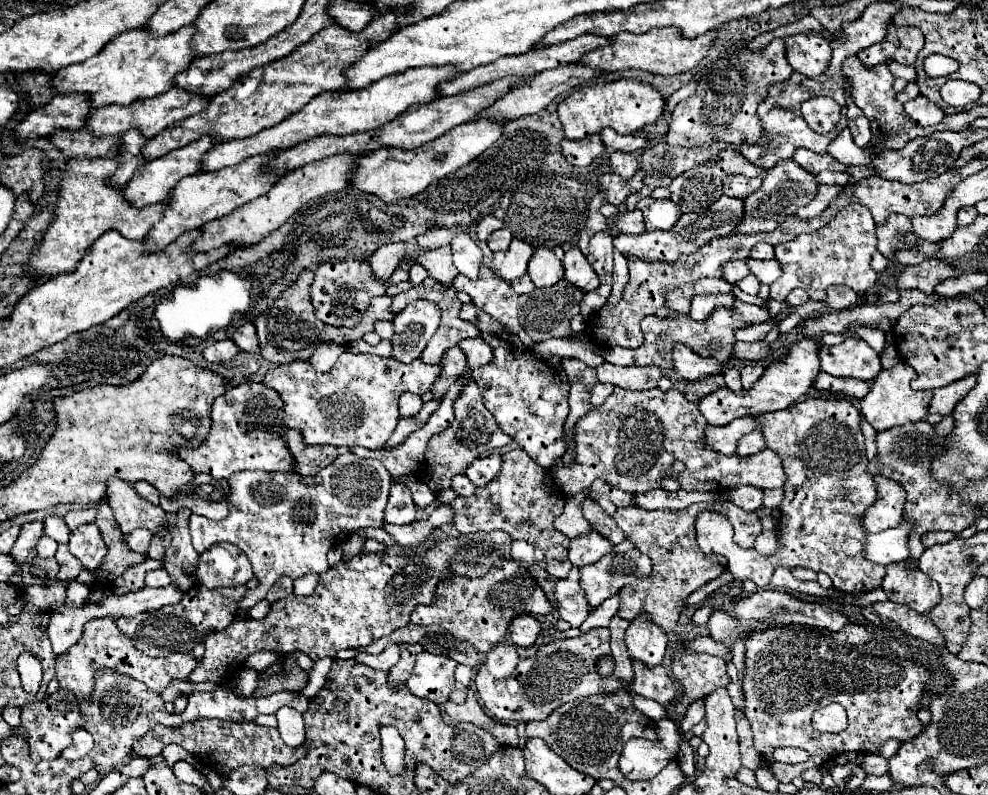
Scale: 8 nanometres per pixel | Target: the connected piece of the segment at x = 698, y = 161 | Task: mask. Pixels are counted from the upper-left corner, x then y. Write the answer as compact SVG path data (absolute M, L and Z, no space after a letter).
M649 143L643 151L641 151L641 169L645 171L645 187L641 193L631 195L625 201L625 207L629 211L637 209L637 201L641 197L648 197L656 187L669 187L669 183L685 173L700 165L706 164L716 151L691 151L691 149L683 149L683 147L669 147L667 143Z

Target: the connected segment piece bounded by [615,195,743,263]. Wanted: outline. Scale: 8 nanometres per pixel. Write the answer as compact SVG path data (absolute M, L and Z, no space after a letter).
M723 195L719 201L715 201L709 209L705 209L701 213L681 215L681 219L669 231L649 231L649 233L641 233L641 235L617 233L615 235L615 249L625 257L639 257L645 261L673 263L679 255L697 253L709 239L729 235L731 229L741 221L741 217L743 217L743 201Z

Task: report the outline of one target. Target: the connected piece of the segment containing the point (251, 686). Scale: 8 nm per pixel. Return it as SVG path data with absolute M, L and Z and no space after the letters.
M243 667L243 671L237 675L237 681L235 681L235 687L233 687L239 693L239 697L251 697L251 693L257 687L257 677L259 677L257 671Z

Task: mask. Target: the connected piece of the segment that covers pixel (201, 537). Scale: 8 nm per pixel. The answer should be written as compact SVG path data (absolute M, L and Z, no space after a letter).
M345 451L343 455L339 455L329 467L325 467L319 475L315 477L303 477L299 473L261 473L261 471L241 471L241 473L233 473L229 477L229 487L231 487L231 499L229 499L229 515L221 521L211 521L211 519L205 519L201 515L191 515L189 519L189 527L191 527L191 539L193 539L193 547L197 553L203 553L205 549L209 549L213 543L231 543L231 545L237 545L251 561L253 565L253 571L255 571L255 577L259 581L259 587L253 589L253 591L247 591L245 597L239 601L239 609L251 609L255 603L259 603L261 599L265 599L269 587L283 575L289 575L291 579L299 579L307 573L325 573L329 569L329 563L327 562L327 551L331 547L337 545L337 541L343 541L347 535L351 535L353 531L357 531L359 527L381 527L383 525L383 513L385 513L385 503L389 499L389 471L385 469L385 465L377 459L361 459L357 457L355 453L351 451Z

